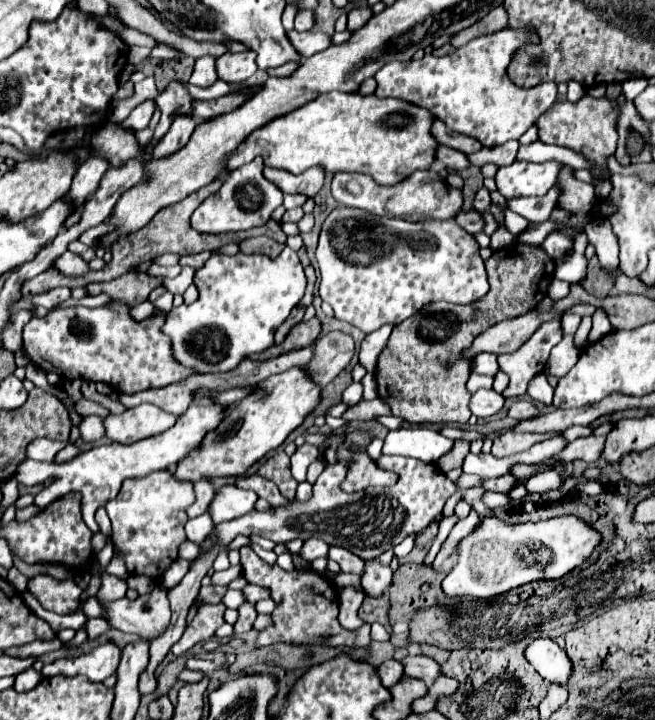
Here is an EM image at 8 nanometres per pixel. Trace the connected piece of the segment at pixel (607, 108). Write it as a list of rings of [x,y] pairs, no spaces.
[[[584,95],[578,103],[558,103],[552,105],[538,121],[538,135],[540,141],[544,143],[554,143],[554,145],[562,145],[568,147],[580,155],[584,155],[590,163],[590,173],[594,175],[594,179],[598,181],[606,181],[610,171],[608,171],[608,157],[612,157],[616,153],[616,141],[618,141],[618,133],[616,133],[616,121],[618,121],[618,113],[620,107],[626,103],[626,97],[620,95],[616,99],[608,99],[608,97],[592,97],[592,95]]]

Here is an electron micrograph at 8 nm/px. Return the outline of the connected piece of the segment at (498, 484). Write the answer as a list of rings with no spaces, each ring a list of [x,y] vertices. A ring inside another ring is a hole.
[[[504,475],[504,477],[498,477],[498,479],[486,479],[484,483],[482,483],[482,487],[484,489],[488,489],[488,491],[502,491],[502,493],[510,493],[514,487],[516,487],[516,477],[514,475]]]

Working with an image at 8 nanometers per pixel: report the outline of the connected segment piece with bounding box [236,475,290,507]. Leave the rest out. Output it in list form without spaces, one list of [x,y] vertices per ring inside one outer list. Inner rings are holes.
[[[260,475],[242,477],[242,479],[236,481],[236,485],[242,487],[242,489],[252,489],[254,493],[258,493],[260,499],[266,499],[272,507],[286,507],[286,505],[290,505],[290,501],[286,497],[282,497],[278,487],[272,481],[260,477]]]

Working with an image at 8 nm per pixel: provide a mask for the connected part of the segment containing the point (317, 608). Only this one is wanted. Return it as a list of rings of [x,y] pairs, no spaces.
[[[242,547],[240,549],[240,563],[244,567],[244,577],[250,583],[258,583],[264,585],[272,591],[272,597],[278,601],[278,607],[272,613],[274,623],[270,627],[266,627],[260,635],[258,635],[258,645],[272,645],[278,641],[286,641],[286,643],[308,643],[308,645],[320,645],[320,637],[330,635],[330,639],[326,641],[328,645],[346,645],[346,647],[368,647],[372,643],[370,639],[370,625],[364,623],[360,629],[356,631],[348,631],[342,629],[342,625],[338,623],[338,593],[336,593],[336,585],[324,577],[318,575],[314,571],[284,571],[278,565],[270,565],[266,561],[262,561],[250,547]]]

